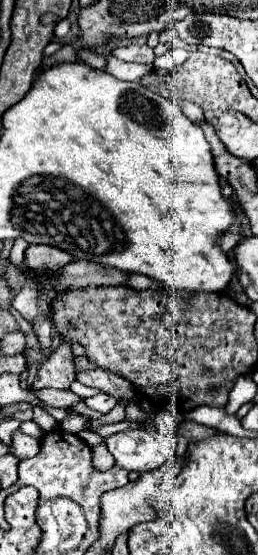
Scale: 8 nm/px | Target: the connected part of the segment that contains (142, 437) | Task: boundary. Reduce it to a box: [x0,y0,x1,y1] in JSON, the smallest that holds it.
[104,428,176,472]

